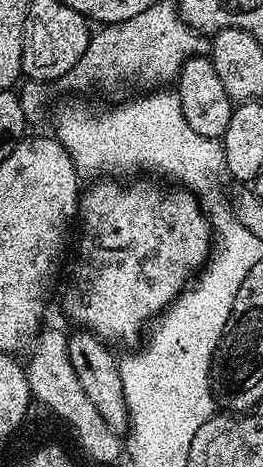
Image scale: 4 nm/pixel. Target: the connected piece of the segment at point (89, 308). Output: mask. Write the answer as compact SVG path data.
M97 180L94 182L97 182L94 186L89 186L86 190L84 187L83 193L79 198L81 239L77 242L77 254L81 257L81 275L78 276L77 282L71 283L65 290L65 314L71 321L77 322L73 324L90 330L93 334L98 334L100 338L105 339L110 344L116 344L116 342L133 342L137 337L139 337L138 339L142 337L143 331L154 319L169 309L169 305L179 297L182 290L190 285L194 275L209 261L209 255L213 245L213 228L209 224L209 216L205 212L205 207L201 204L201 199L192 190L184 188L164 190L163 187L156 186L153 182L133 182L130 186L120 186L117 183L120 181L117 180Z

